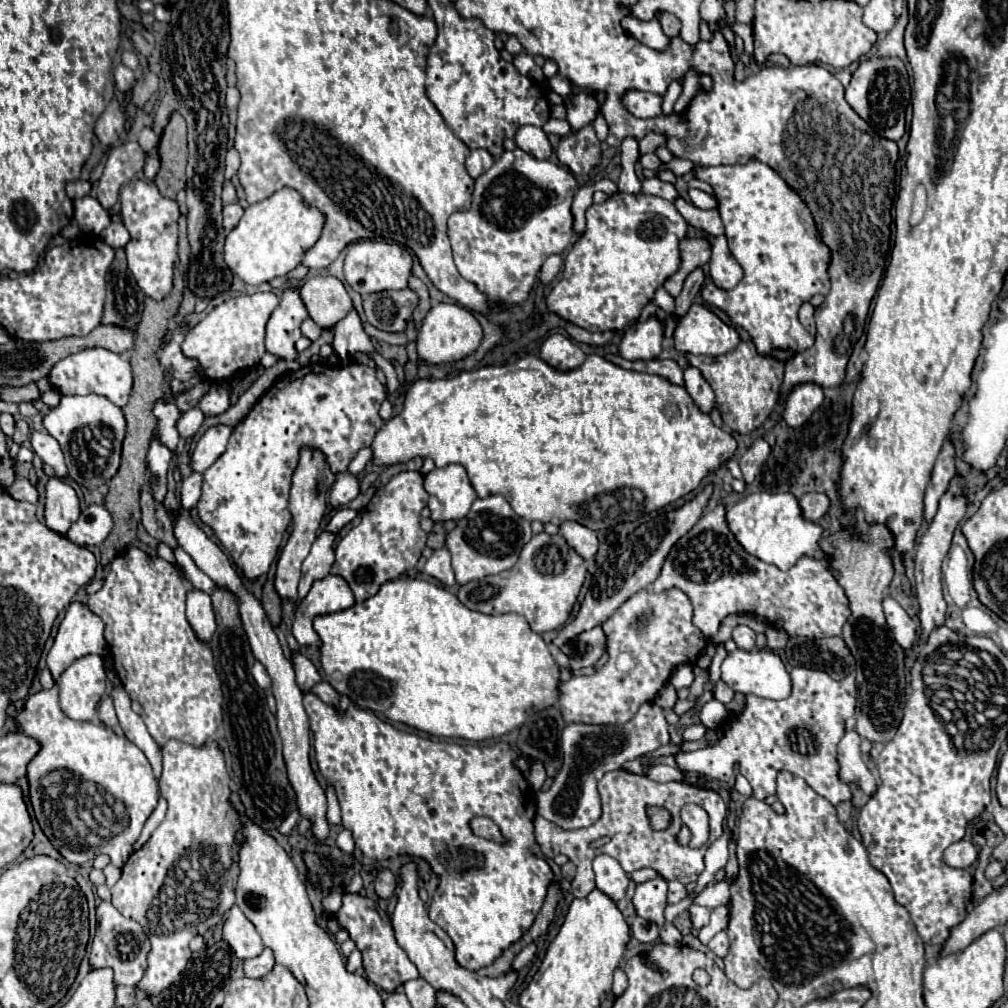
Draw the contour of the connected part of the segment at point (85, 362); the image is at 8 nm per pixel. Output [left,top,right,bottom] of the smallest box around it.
[50,348,132,408]

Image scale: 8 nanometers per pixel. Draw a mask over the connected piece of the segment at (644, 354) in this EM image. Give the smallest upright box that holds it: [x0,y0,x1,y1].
[618,316,664,360]

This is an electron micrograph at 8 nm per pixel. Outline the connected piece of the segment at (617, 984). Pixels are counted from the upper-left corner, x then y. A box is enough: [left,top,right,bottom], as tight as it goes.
[612,968,628,996]

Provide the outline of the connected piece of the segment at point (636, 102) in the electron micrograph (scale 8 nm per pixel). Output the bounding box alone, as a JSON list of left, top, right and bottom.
[624,92,662,118]

